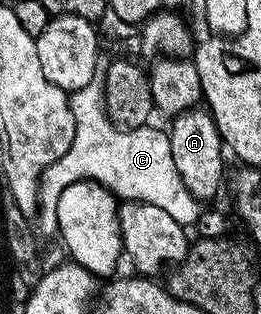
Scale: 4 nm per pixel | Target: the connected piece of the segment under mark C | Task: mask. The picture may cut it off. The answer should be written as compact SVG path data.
M100 73L96 74L92 82L87 83L82 89L71 92L70 102L76 126L74 141L70 141L70 149L66 149L66 153L62 153L62 157L58 157L58 161L54 161L40 175L38 191L41 196L58 196L62 193L62 189L66 189L66 185L99 183L101 187L108 188L121 200L158 205L158 209L166 209L166 213L170 213L170 217L174 217L174 221L181 225L195 224L202 207L188 192L186 185L182 185L182 177L178 177L178 169L174 169L174 157L170 157L167 130L159 131L155 125L131 129L114 126L104 108L104 75Z

